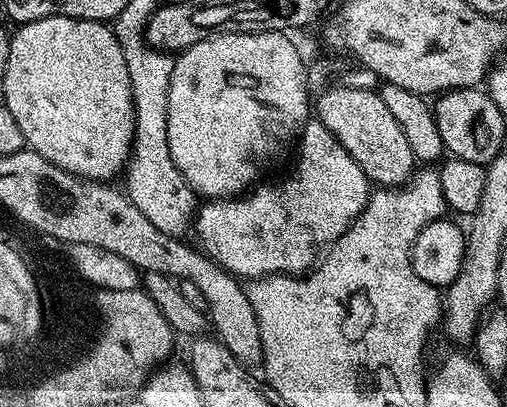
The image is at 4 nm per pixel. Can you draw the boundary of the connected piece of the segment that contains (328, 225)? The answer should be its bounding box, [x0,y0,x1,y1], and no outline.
[195,118,371,278]

